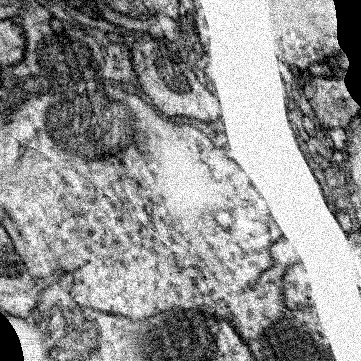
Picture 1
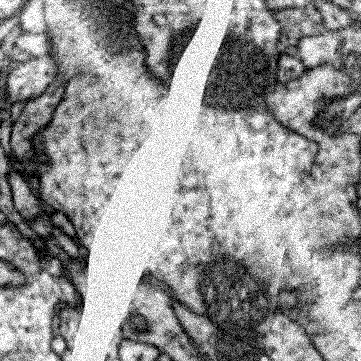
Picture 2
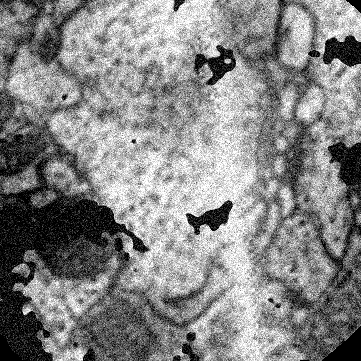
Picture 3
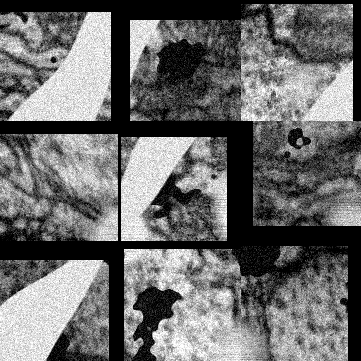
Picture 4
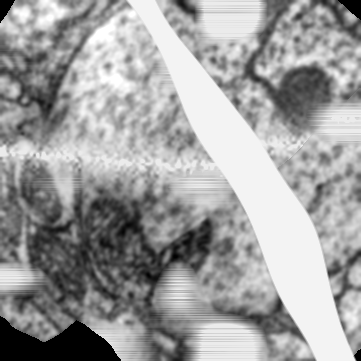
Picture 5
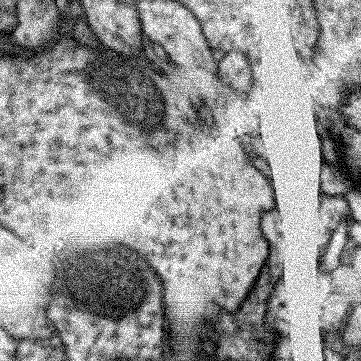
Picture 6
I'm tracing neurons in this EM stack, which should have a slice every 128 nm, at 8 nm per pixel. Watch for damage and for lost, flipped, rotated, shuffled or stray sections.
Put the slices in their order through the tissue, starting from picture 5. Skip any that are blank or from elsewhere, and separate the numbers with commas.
5, 4, 1, 2, 6, 3

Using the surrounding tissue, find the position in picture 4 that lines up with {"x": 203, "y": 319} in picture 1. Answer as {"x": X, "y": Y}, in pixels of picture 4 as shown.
{"x": 292, "y": 54}

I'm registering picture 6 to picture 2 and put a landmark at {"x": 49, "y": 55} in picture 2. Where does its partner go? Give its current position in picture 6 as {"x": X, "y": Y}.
{"x": 258, "y": 350}

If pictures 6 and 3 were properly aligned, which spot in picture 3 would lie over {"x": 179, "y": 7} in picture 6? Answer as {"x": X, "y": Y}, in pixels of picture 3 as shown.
{"x": 310, "y": 33}

